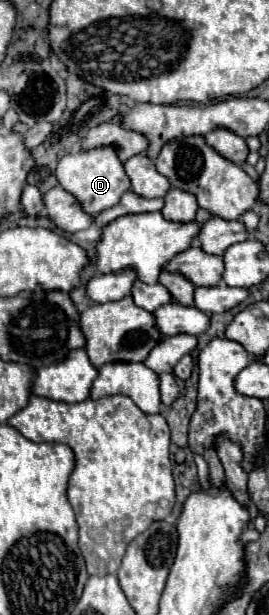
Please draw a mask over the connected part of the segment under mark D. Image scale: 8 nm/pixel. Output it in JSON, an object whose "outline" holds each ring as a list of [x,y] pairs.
{"outline":[[[111,146],[63,156],[63,160],[59,160],[57,164],[57,180],[63,190],[77,198],[77,202],[89,216],[95,216],[101,210],[115,206],[121,194],[129,190],[129,180],[127,174],[123,172],[123,164],[119,162],[115,148]]]}

